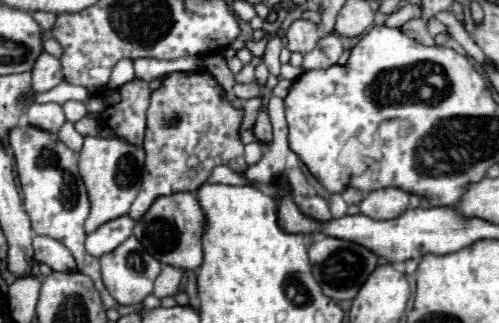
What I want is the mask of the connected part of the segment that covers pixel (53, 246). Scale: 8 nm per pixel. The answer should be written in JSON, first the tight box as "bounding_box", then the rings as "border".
{"bounding_box":[33,236,77,272],"border":[[[35,236],[33,240],[33,250],[35,250],[35,260],[47,264],[49,268],[57,272],[73,272],[77,270],[73,254],[55,238],[49,236]]]}

